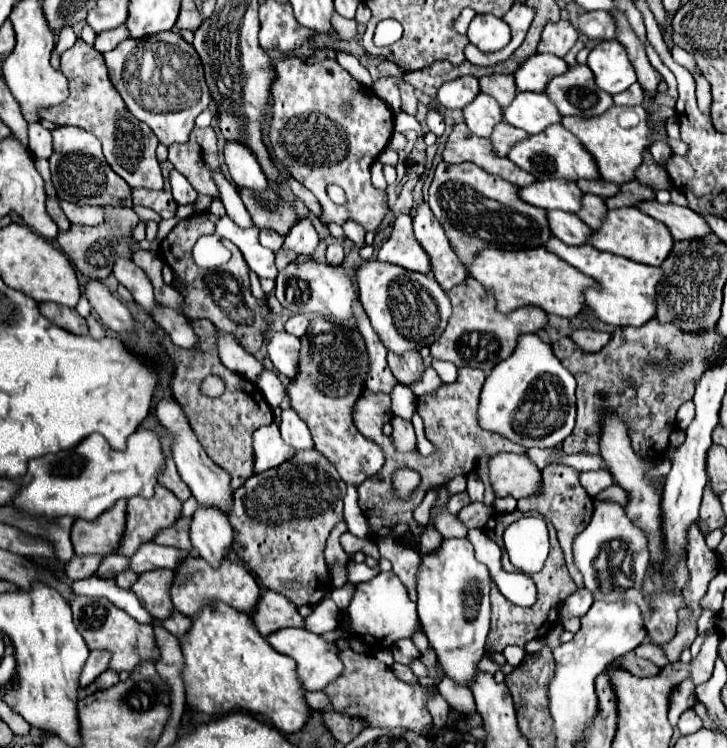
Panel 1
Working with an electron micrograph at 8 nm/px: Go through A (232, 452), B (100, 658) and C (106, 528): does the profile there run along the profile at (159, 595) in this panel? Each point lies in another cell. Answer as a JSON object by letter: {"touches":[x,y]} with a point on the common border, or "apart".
{"A":"apart","B":"apart","C":"apart"}

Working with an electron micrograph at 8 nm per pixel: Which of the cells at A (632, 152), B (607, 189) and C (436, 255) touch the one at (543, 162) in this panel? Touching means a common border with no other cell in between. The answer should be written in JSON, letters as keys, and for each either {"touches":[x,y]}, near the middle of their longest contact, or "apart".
{"A":{"touches":[584,146]},"B":{"touches":[588,179]},"C":"apart"}

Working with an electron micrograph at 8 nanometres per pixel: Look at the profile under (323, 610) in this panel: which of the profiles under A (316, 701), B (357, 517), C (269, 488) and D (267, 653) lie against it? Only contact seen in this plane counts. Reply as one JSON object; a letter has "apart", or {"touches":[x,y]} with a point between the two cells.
{"A":"apart","B":"apart","C":{"touches":[320,601]},"D":"apart"}

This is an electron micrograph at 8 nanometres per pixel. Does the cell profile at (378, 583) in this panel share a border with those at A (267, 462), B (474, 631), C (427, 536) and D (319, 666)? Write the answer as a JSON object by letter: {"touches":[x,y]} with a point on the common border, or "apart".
{"A":"apart","B":{"touches":[418,616]},"C":"apart","D":"apart"}

